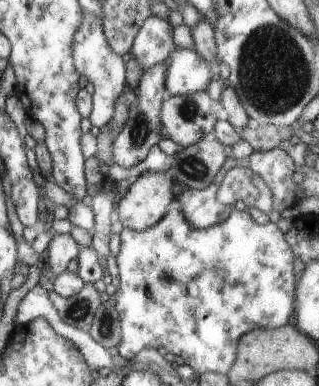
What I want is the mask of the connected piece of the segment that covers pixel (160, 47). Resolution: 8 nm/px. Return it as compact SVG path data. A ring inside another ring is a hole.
M157 16L149 17L141 27L130 54L143 70L146 71L156 64L163 63L175 50L176 46L172 39L173 29L171 23Z

